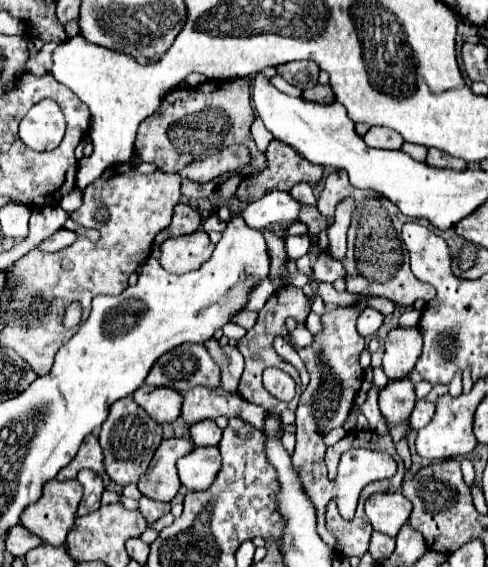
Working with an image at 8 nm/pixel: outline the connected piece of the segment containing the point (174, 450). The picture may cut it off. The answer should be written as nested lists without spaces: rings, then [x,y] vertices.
[[[165,439],[157,447],[147,471],[141,475],[139,491],[155,501],[171,501],[181,487],[175,463],[179,457],[191,453],[193,447],[195,443],[191,439]]]

